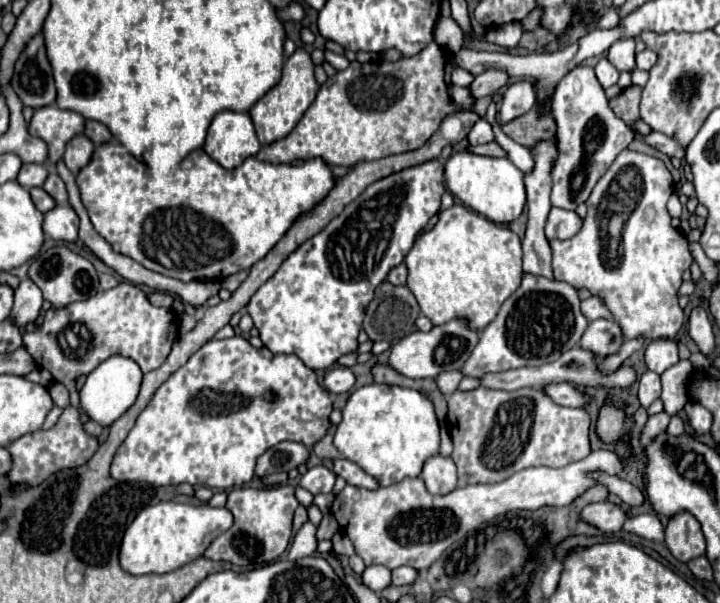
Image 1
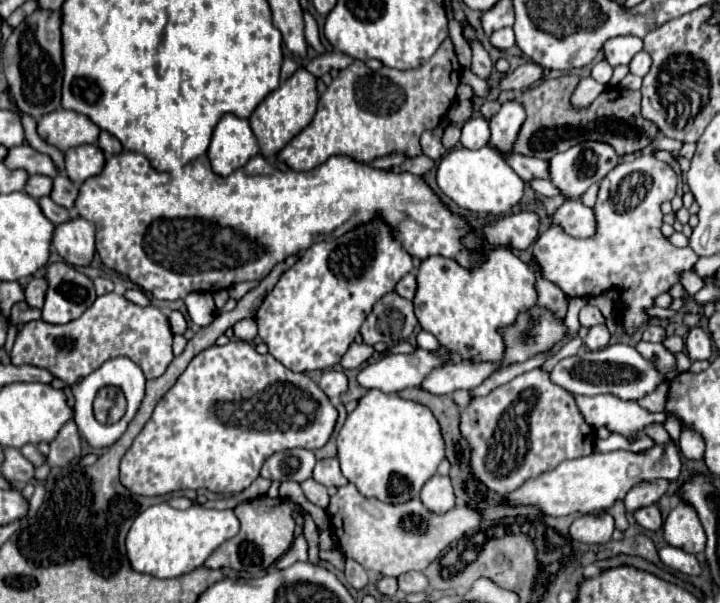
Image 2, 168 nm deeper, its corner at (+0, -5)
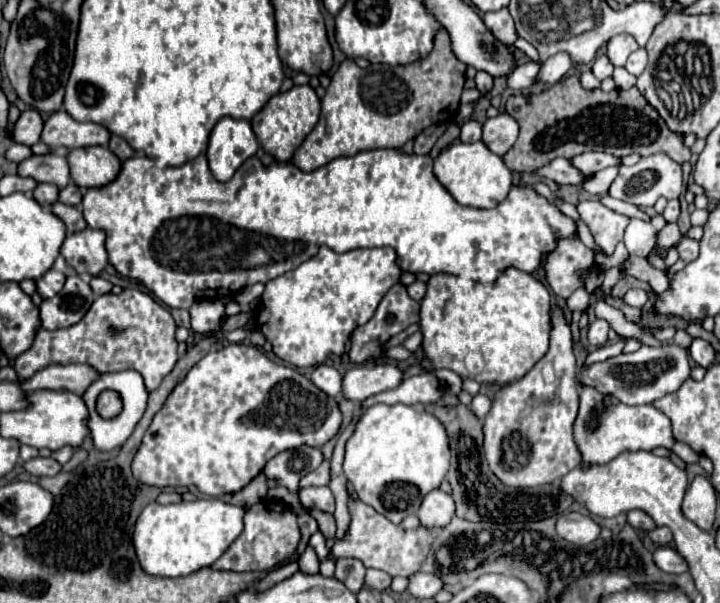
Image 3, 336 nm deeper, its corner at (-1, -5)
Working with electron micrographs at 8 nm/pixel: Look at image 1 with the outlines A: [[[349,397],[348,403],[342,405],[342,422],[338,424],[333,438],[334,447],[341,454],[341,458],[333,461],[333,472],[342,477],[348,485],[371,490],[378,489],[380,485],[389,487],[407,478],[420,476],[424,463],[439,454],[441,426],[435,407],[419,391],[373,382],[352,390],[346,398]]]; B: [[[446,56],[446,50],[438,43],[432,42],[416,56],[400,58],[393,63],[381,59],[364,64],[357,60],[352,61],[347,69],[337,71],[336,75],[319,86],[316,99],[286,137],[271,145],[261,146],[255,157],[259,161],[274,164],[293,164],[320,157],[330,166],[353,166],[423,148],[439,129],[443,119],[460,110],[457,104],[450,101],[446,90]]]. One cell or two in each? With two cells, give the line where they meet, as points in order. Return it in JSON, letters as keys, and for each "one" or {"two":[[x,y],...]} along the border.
{"A":{"two":[[341,458],[345,457],[355,462],[380,484]]},"B":"one"}

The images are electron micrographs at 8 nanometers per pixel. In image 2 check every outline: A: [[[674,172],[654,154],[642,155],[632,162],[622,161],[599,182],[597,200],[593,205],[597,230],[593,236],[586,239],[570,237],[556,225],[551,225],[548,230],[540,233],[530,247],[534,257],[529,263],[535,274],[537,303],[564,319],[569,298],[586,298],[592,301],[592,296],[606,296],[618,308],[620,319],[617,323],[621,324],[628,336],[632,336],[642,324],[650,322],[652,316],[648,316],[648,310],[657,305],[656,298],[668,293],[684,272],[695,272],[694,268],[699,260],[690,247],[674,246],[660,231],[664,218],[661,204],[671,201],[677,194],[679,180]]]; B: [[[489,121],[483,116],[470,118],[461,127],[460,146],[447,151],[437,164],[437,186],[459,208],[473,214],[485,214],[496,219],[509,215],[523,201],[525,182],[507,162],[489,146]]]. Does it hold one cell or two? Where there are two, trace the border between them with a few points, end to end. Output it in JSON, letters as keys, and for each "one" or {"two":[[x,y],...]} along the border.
{"A":{"two":[[535,256],[540,272],[547,279],[553,281],[569,297]]},"B":{"two":[[488,145],[479,148],[460,146]]}}

